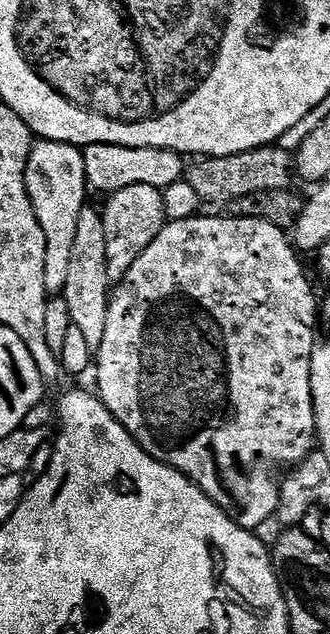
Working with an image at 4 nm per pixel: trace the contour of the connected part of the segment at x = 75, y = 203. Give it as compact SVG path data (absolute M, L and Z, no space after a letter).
M36 142L25 169L25 189L41 225L41 233L45 233L45 289L48 293L62 292L69 278L69 260L77 237L77 221L81 218L81 209L89 203L82 150L72 143Z

